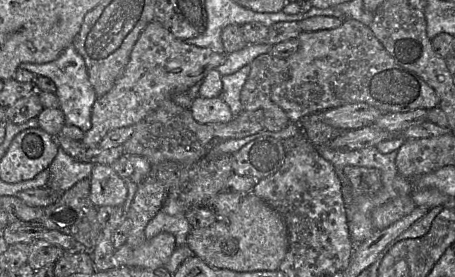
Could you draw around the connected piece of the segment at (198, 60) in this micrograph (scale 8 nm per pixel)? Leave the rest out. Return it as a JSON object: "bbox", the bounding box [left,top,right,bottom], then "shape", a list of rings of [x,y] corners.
{"bbox":[81,21,227,149],"shape":[[[158,21],[149,23],[134,45],[122,76],[109,92],[96,99],[91,128],[81,142],[87,149],[96,148],[109,131],[134,126],[173,94],[188,91],[200,83],[210,70],[222,65],[226,57],[227,53],[186,43]]]}

